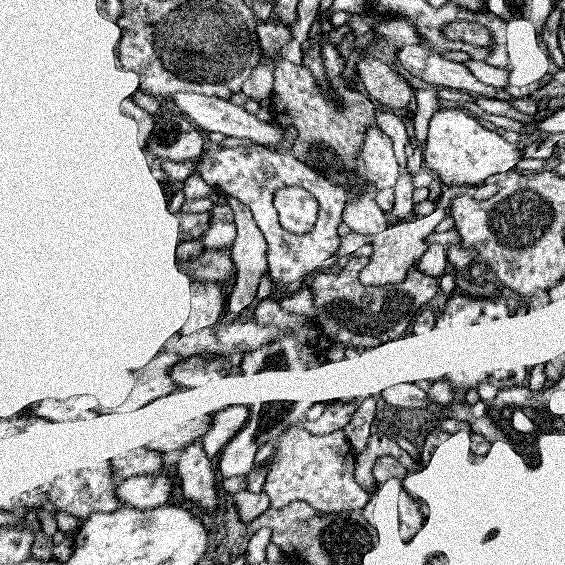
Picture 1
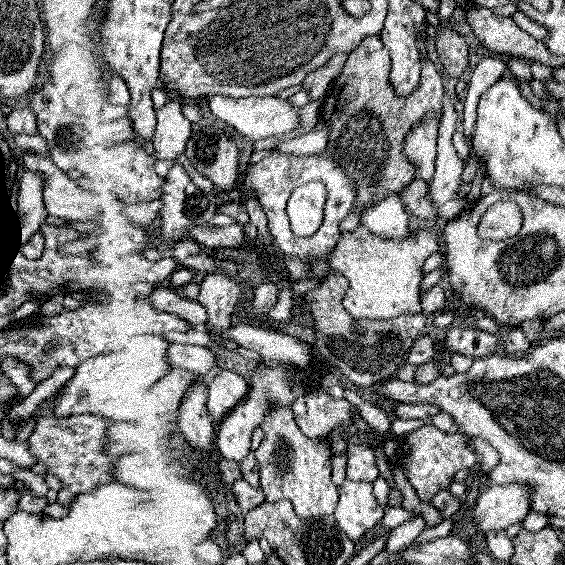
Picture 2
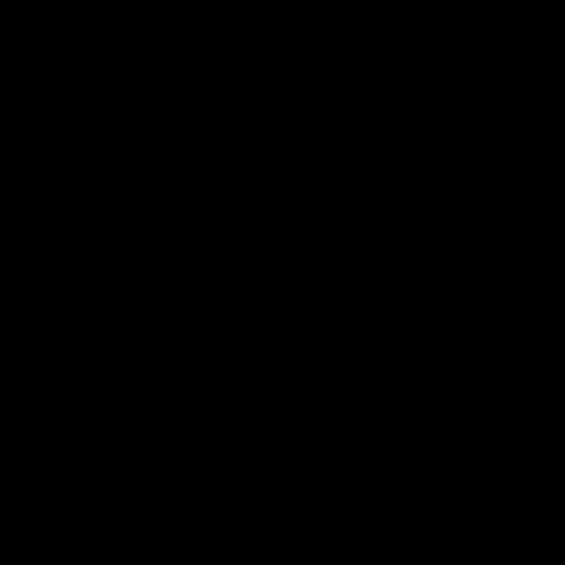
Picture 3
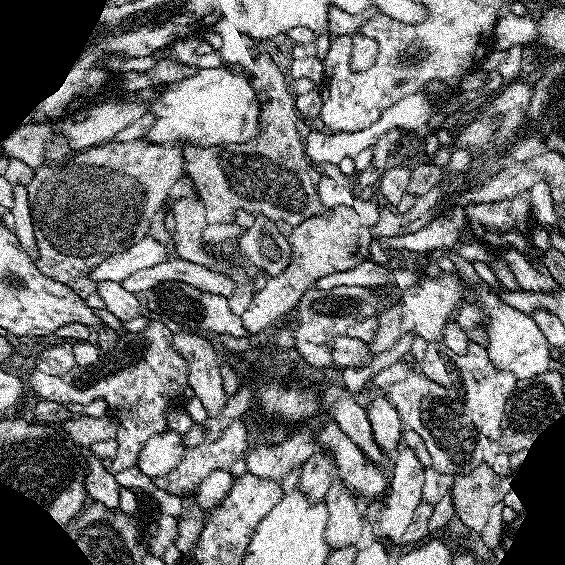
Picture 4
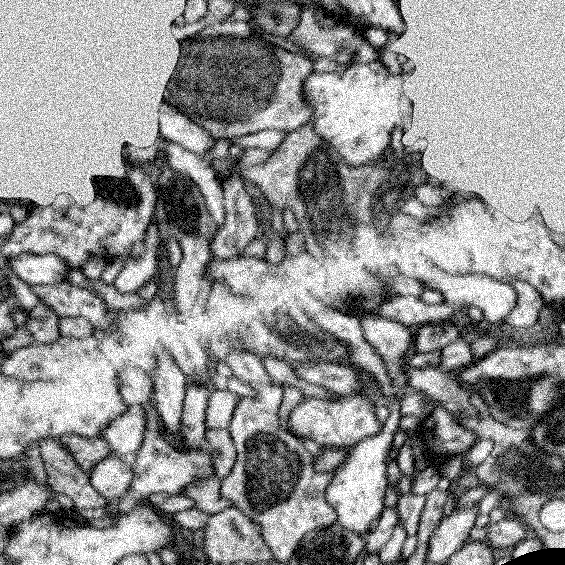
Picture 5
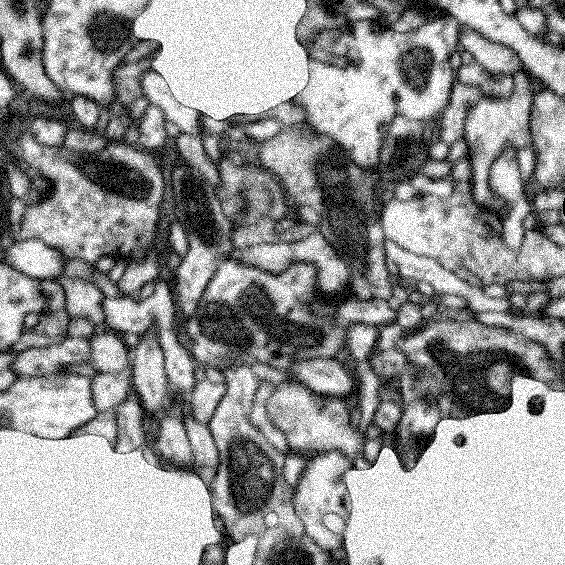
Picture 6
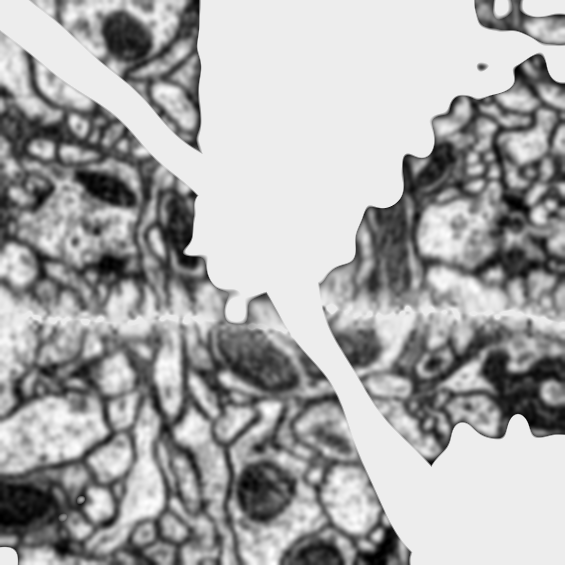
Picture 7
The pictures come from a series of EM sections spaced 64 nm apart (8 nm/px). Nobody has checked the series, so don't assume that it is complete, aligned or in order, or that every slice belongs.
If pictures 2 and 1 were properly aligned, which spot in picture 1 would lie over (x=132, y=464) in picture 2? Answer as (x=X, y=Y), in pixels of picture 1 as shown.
(x=121, y=489)

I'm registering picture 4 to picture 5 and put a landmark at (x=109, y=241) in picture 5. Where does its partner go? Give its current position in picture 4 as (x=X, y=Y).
(x=174, y=390)

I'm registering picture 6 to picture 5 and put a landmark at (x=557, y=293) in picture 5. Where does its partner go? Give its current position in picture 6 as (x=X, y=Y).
(x=500, y=285)

